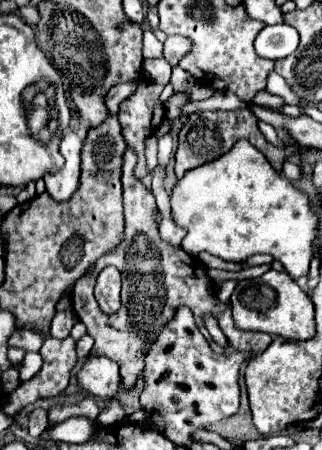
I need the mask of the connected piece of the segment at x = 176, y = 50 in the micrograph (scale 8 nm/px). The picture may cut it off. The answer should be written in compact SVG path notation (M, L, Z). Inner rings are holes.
M168 37L168 39L164 41L164 59L166 59L172 67L176 67L178 61L180 61L186 53L190 53L190 49L192 49L192 41L190 41L188 37Z

